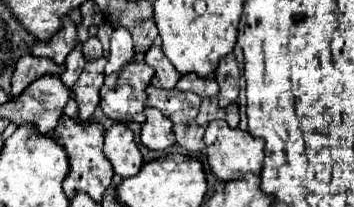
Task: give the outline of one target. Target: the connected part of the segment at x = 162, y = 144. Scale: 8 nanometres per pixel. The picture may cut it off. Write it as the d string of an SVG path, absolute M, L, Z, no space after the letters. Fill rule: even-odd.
M146 107L146 123L142 125L140 141L152 151L164 151L174 145L172 121L164 117L158 109Z

